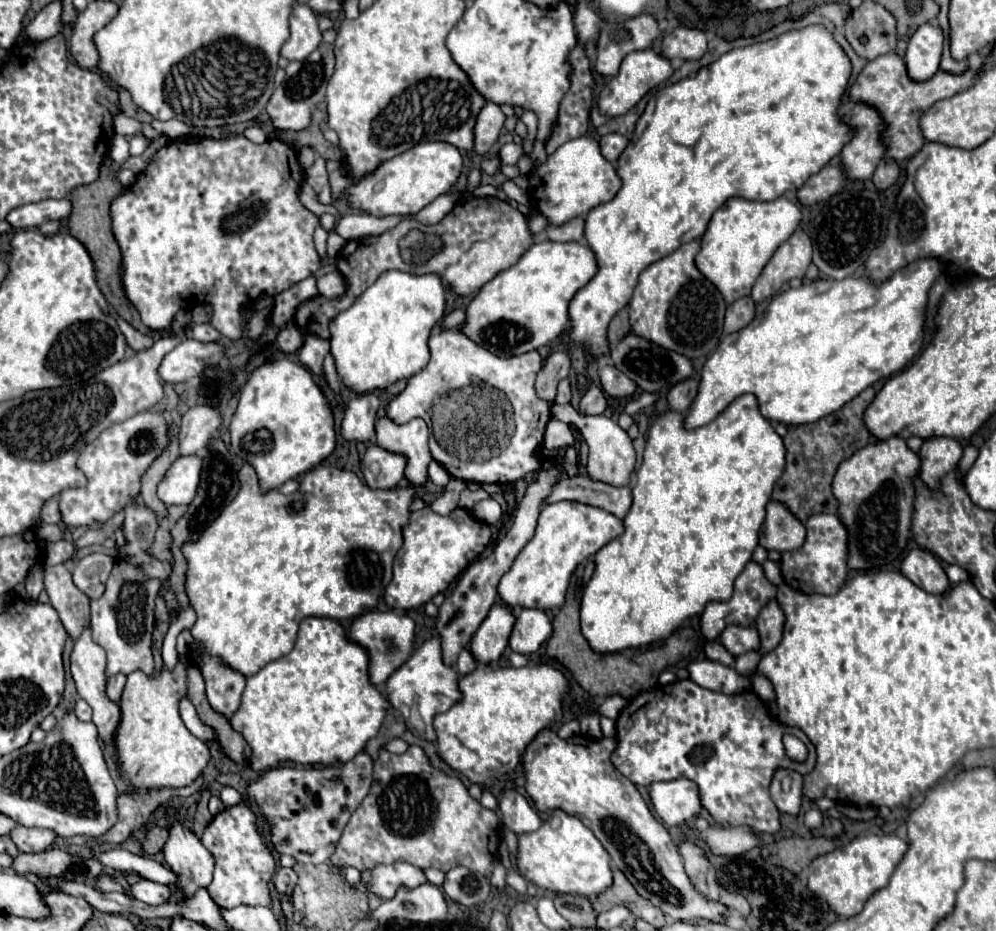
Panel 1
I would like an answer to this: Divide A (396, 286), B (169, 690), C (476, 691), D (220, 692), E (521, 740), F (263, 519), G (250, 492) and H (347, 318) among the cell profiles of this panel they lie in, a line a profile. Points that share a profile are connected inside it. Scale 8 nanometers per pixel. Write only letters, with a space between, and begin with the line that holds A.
A H
B
C E
D
F G

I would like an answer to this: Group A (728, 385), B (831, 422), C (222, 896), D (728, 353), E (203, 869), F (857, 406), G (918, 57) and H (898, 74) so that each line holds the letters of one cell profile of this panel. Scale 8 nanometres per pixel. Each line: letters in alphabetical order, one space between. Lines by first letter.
A D
B F
C
E
G
H

